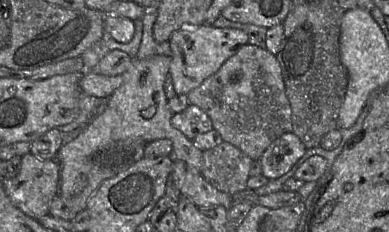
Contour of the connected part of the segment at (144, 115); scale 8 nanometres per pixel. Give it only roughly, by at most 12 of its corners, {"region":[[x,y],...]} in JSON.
{"region":[[171,56],[133,58],[123,84],[56,160],[60,195],[80,193],[90,159],[127,138],[169,139],[200,172],[203,151],[171,124]]}

